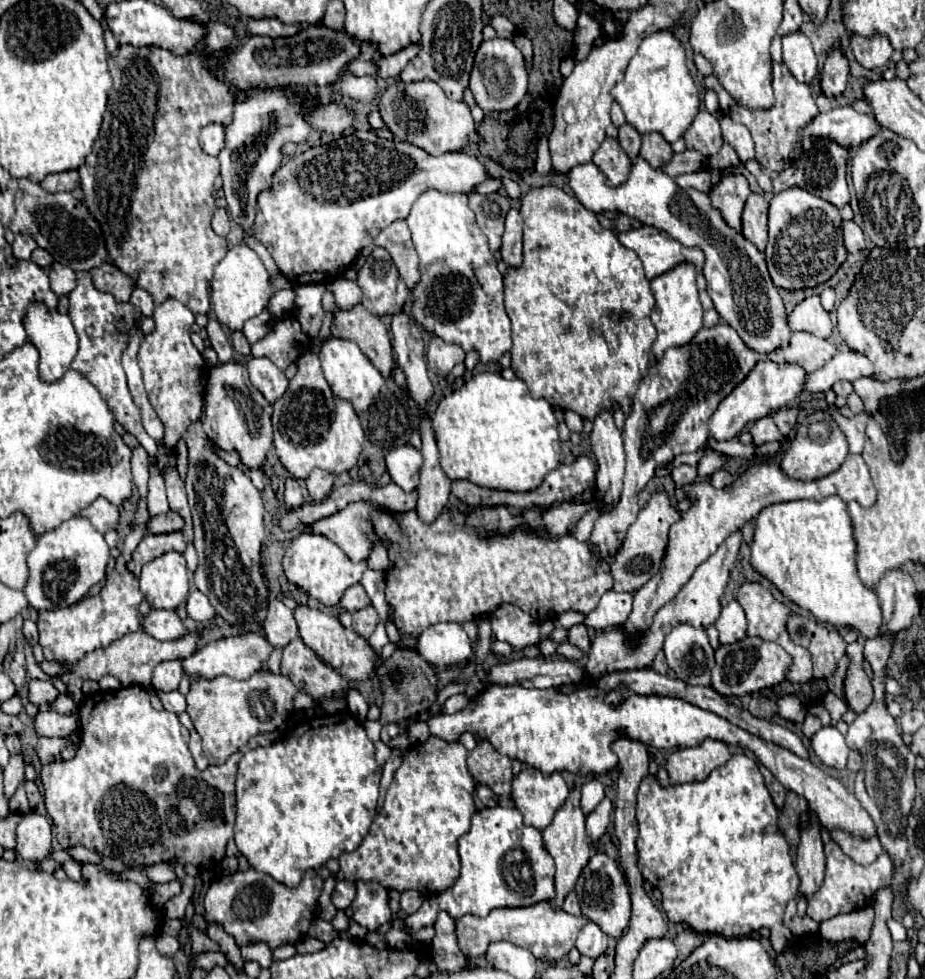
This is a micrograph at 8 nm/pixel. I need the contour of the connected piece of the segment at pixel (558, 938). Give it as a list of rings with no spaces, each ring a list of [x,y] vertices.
[[[541,902],[541,904],[533,904],[533,906],[521,906],[521,908],[497,908],[497,910],[491,910],[487,918],[467,914],[467,916],[461,916],[455,920],[457,942],[459,942],[461,952],[467,958],[485,954],[487,946],[491,942],[507,940],[515,946],[527,948],[537,958],[549,958],[549,960],[559,960],[561,956],[565,956],[575,946],[577,934],[585,922],[587,922],[585,918],[569,916],[563,910],[553,912],[549,908],[549,902]]]

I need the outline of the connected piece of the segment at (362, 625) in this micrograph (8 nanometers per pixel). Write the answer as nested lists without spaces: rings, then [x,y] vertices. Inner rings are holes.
[[[367,606],[367,608],[353,612],[353,630],[359,636],[363,636],[365,640],[373,634],[377,624],[379,624],[379,616],[377,616],[377,610],[373,606]]]

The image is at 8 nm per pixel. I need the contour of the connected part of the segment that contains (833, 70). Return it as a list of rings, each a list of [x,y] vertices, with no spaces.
[[[839,50],[827,56],[827,62],[821,72],[821,94],[829,98],[839,98],[849,80],[849,66],[847,60]]]

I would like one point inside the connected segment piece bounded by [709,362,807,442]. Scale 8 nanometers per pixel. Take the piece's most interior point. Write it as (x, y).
(770, 386)

